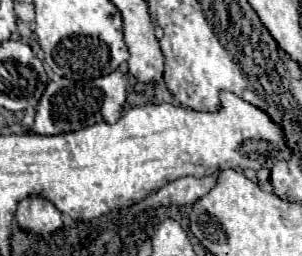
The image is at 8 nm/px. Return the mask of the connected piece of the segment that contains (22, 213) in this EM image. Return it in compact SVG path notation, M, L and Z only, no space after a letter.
M25 198L17 206L17 226L33 236L51 236L63 228L59 210L43 198Z

